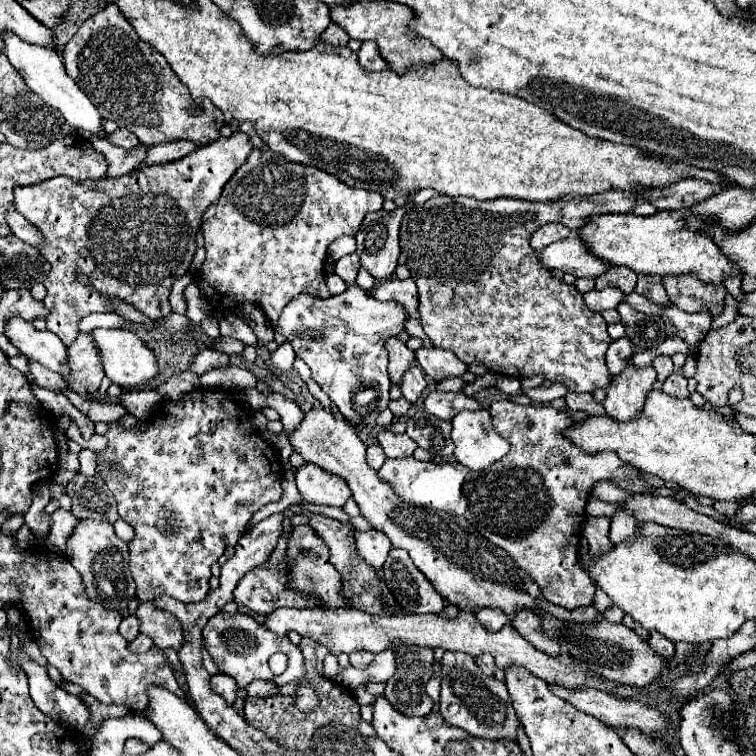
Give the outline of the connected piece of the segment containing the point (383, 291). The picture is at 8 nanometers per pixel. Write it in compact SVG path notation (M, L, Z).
M390 278L382 284L378 284L372 290L372 296L376 300L394 300L402 306L406 306L408 314L416 314L418 310L418 290L412 278L408 280L398 280L398 278Z

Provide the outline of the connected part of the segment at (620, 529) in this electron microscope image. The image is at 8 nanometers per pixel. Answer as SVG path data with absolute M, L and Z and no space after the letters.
M618 510L612 516L612 530L610 530L608 538L616 546L616 544L628 540L630 536L636 536L638 528L640 528L640 524L632 518L632 514L628 514L628 510Z

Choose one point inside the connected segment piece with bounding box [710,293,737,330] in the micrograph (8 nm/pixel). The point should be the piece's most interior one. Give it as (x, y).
(729, 313)

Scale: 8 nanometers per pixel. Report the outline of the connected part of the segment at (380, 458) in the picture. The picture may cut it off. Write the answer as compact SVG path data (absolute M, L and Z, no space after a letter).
M368 446L366 460L368 460L368 464L370 464L374 470L378 470L378 468L382 466L382 462L386 460L386 454L382 452L382 448L380 448L380 446Z

